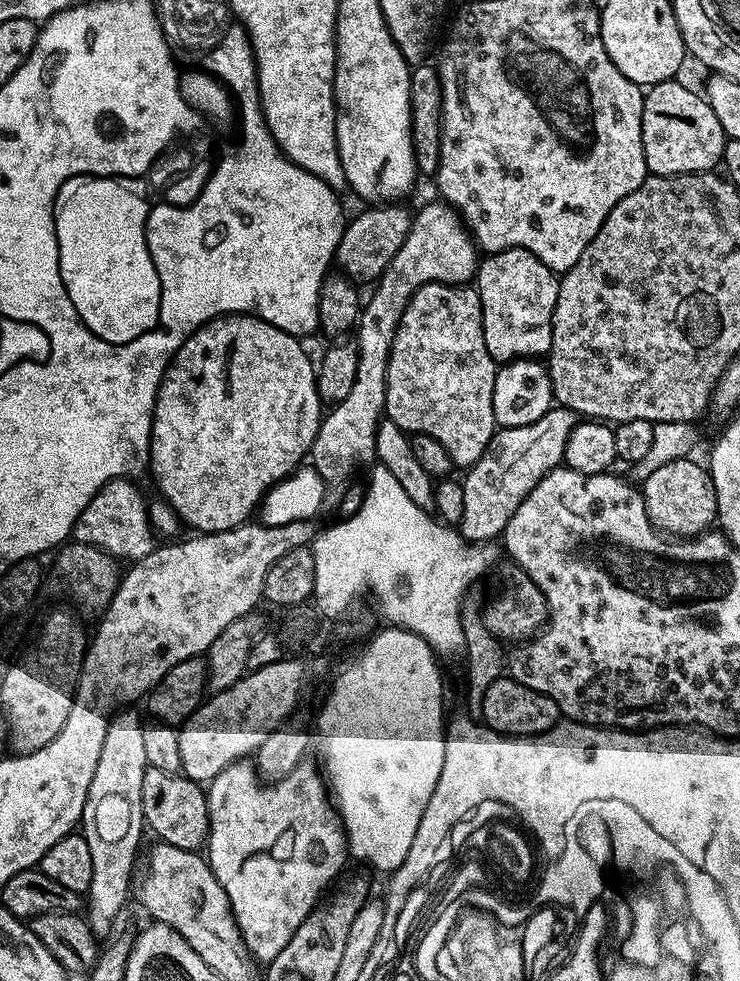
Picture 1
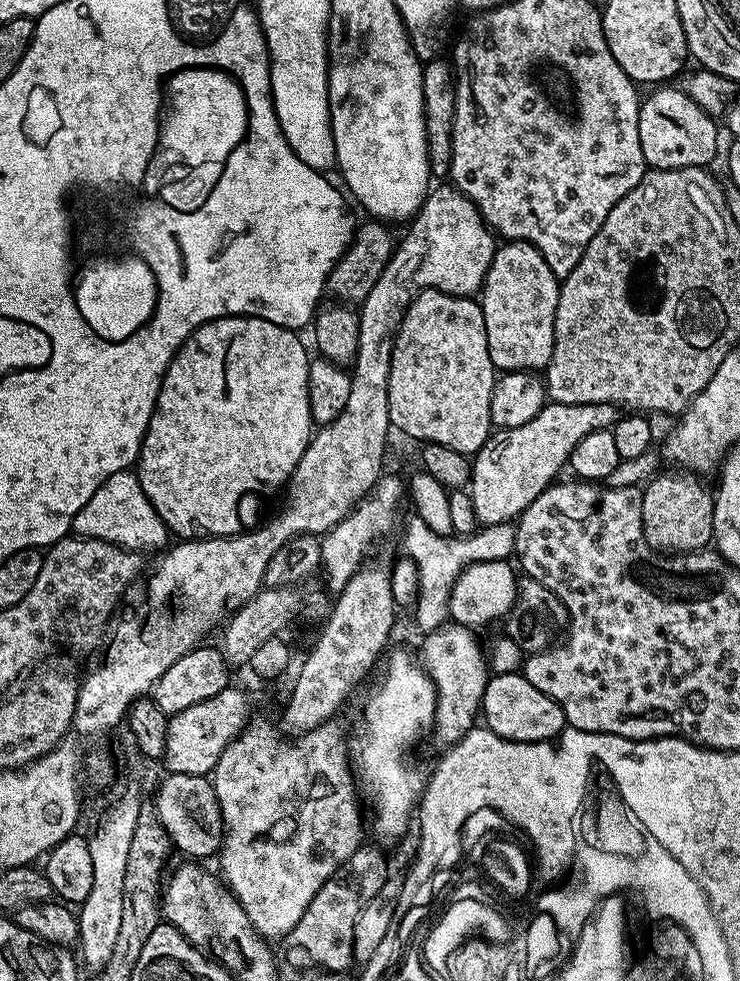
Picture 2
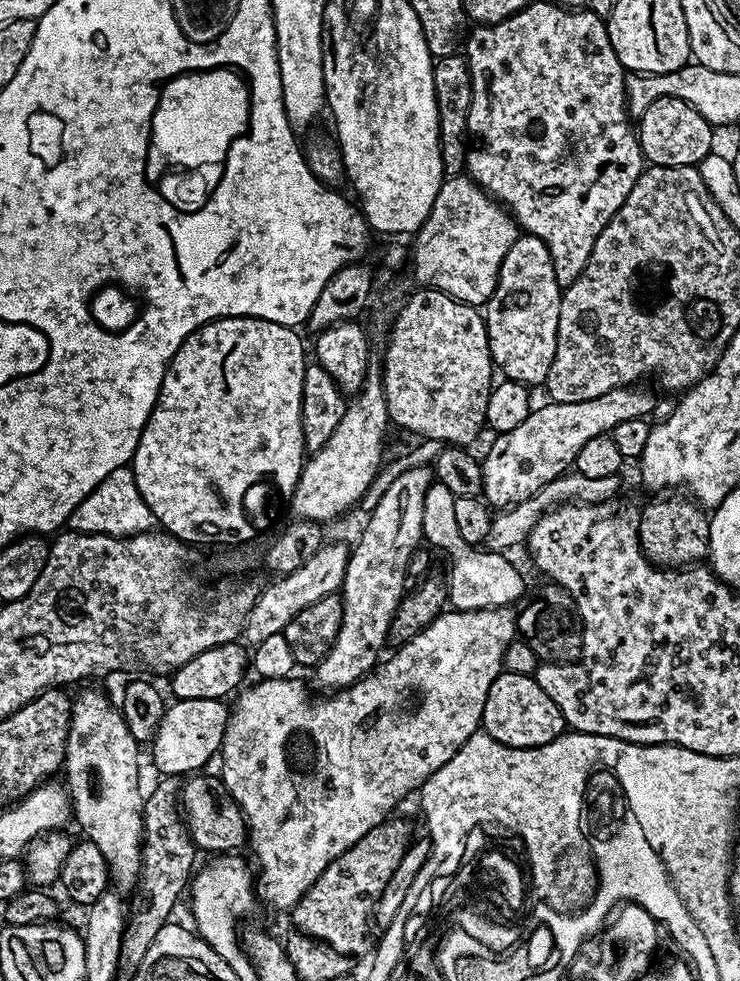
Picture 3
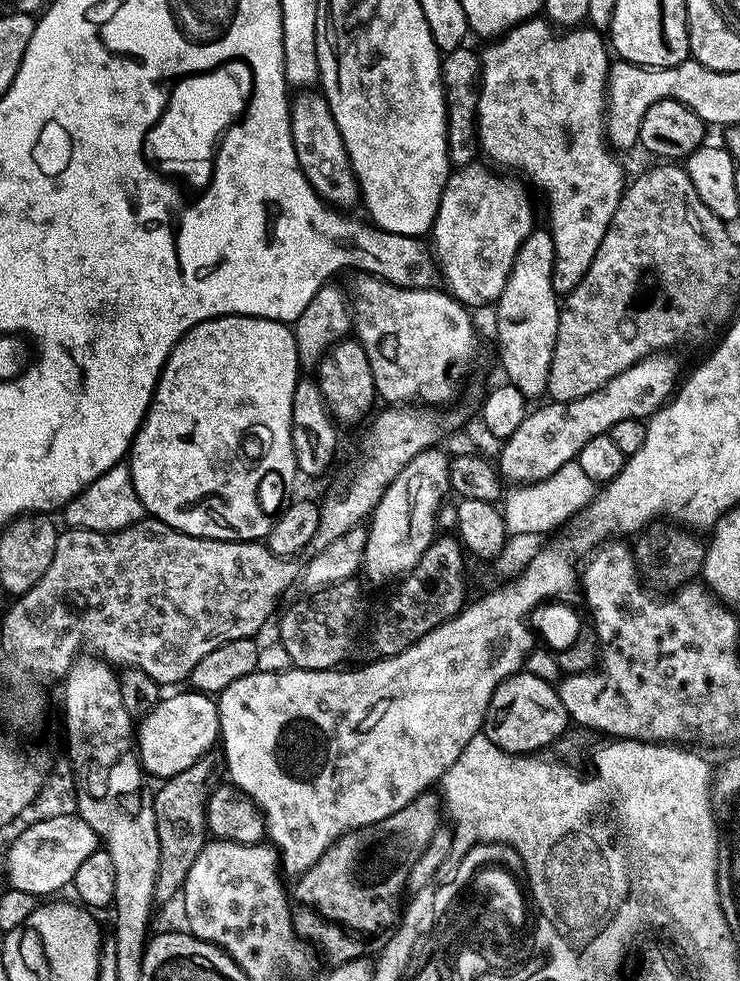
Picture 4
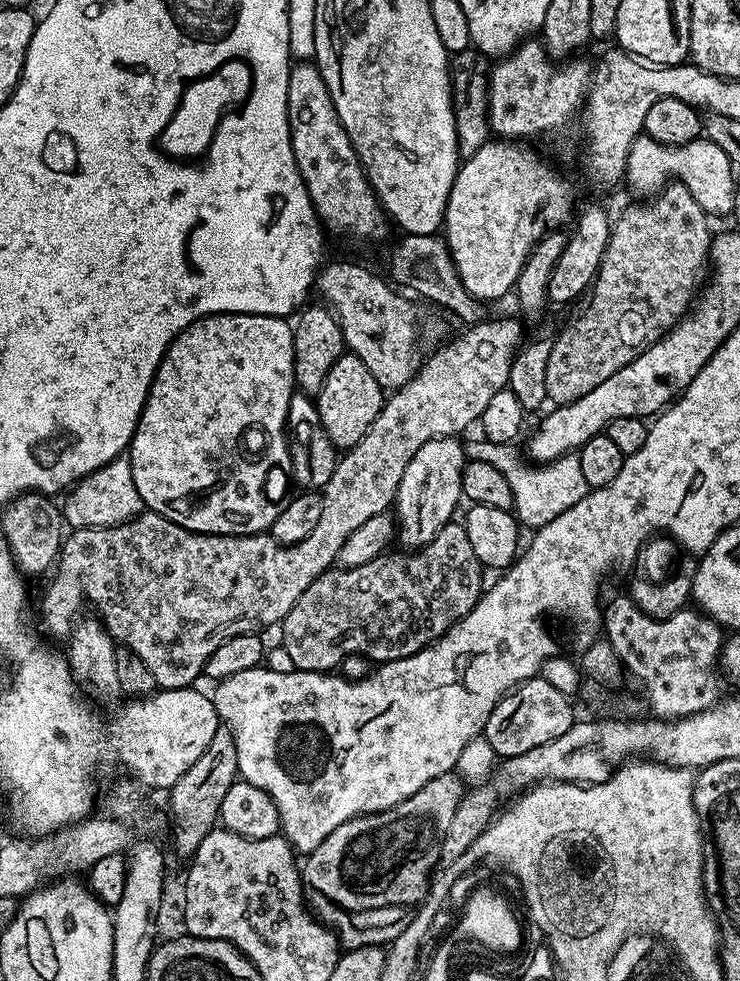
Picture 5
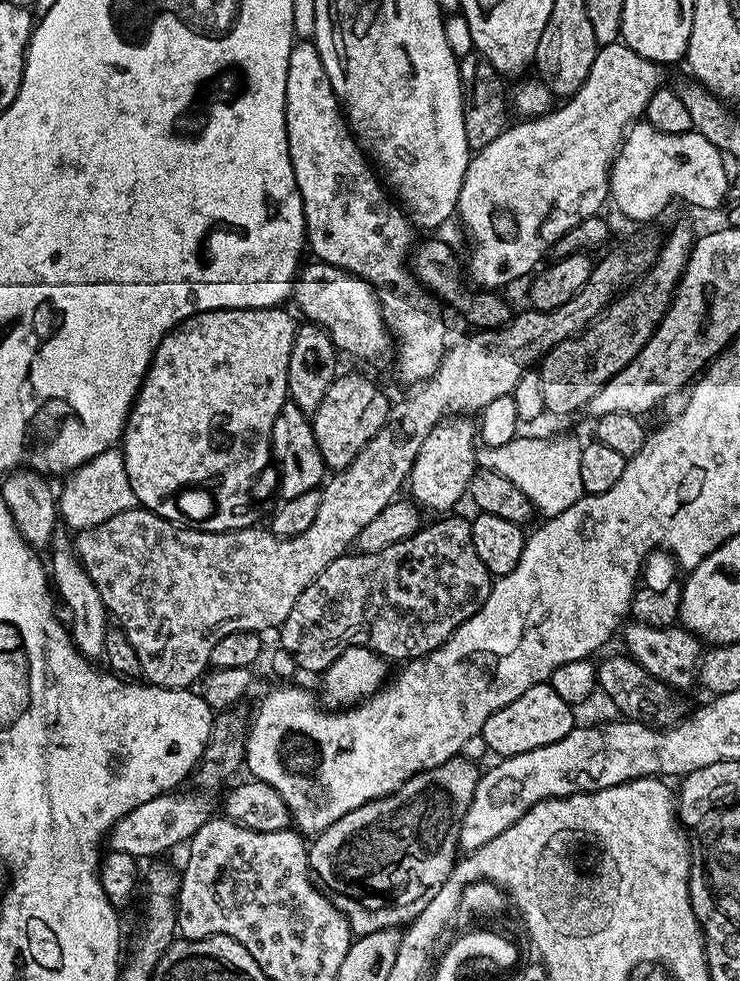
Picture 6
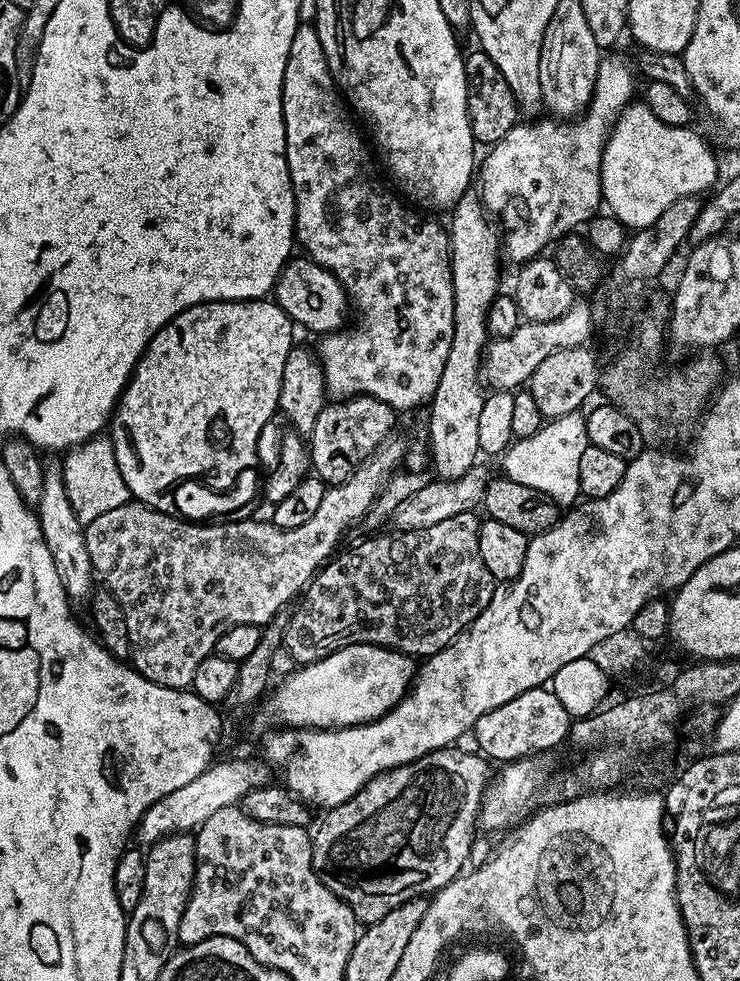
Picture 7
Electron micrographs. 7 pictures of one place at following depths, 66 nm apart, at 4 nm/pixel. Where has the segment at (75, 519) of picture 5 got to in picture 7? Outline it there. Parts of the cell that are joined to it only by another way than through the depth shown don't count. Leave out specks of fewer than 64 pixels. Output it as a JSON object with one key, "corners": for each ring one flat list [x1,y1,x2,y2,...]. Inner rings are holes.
{"corners":[[101,434,76,448,69,449,63,457,62,467,67,498,70,499,81,524,87,526,99,515,129,503,132,495,121,471,118,470,111,437]]}

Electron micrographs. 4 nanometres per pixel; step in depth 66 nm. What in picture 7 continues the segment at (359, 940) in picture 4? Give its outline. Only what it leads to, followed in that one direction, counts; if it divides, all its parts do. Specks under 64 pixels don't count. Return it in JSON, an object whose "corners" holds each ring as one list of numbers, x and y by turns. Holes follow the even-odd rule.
{"corners":[[453,746,447,750,432,752,429,756,423,756,421,760,415,760,412,764,403,764,400,768,391,768,388,772,381,772,358,794,354,794,354,798,342,802,336,808,327,809,323,813,324,821,321,822,320,829,314,832,312,842,312,865,318,878,338,899,345,900,352,907,357,921,364,926,386,918,386,914,390,914,390,910,402,906,408,900,427,897,429,894,435,894,440,888,446,887,451,880,456,879,465,871,464,863,467,862,468,855,472,852,472,843,476,840,476,832,478,833,480,805,483,804,490,787,488,767,490,767,489,761,483,755,465,752,463,748]]}

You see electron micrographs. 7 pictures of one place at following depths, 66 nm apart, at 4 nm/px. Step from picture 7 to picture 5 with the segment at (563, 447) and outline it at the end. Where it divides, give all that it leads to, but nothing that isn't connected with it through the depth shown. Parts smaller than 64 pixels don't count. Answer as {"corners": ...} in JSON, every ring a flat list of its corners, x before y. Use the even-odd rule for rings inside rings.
{"corners":[[477,438,472,444,473,450,476,451,473,453,486,462,490,462,490,466,494,466,494,470,498,470,506,478,512,491,514,515,525,529,535,530,546,526,546,522,554,522,554,518,558,518,562,510,570,510,574,502,582,502,582,498,590,489,582,474,582,462,579,455,559,456,558,459,551,460,549,464,537,464,525,459,522,452,522,457,520,457,520,452,516,447,515,443,491,444,483,438]]}

